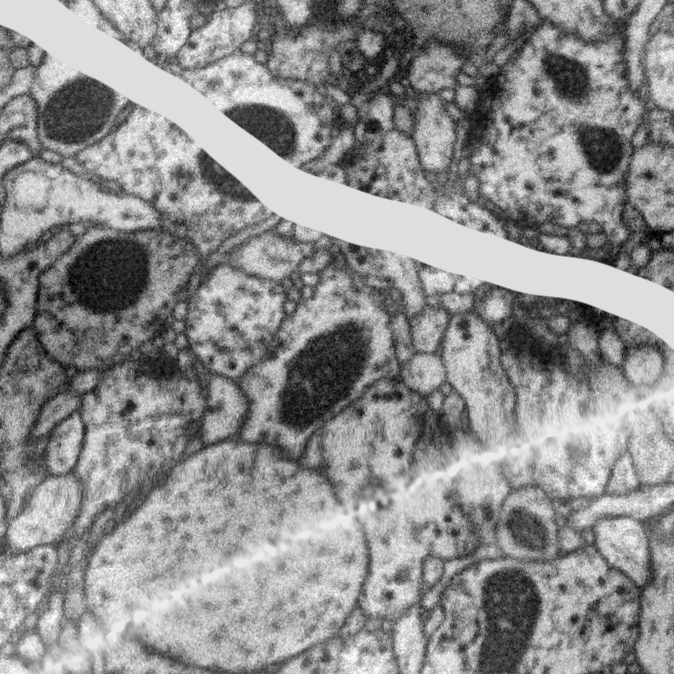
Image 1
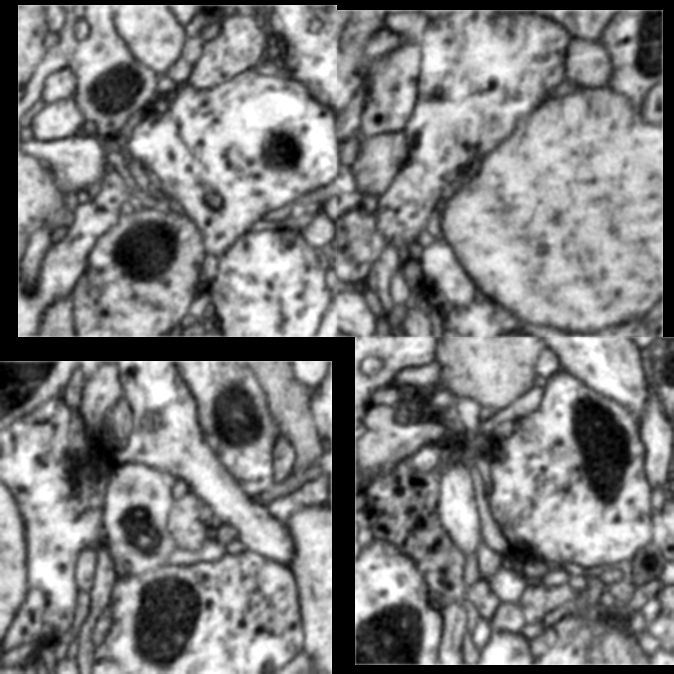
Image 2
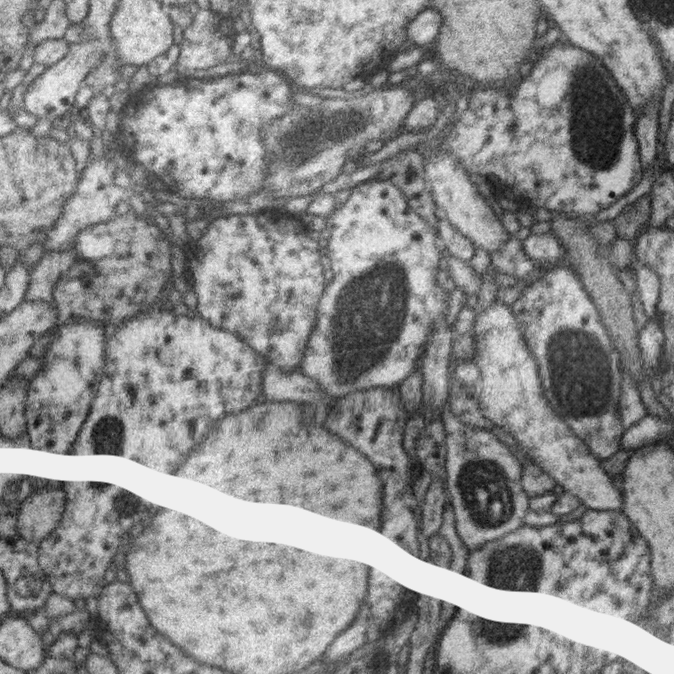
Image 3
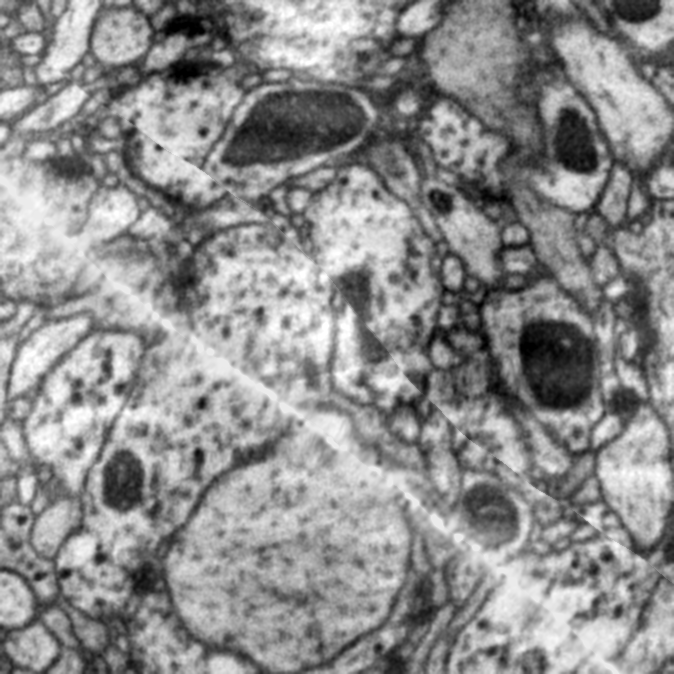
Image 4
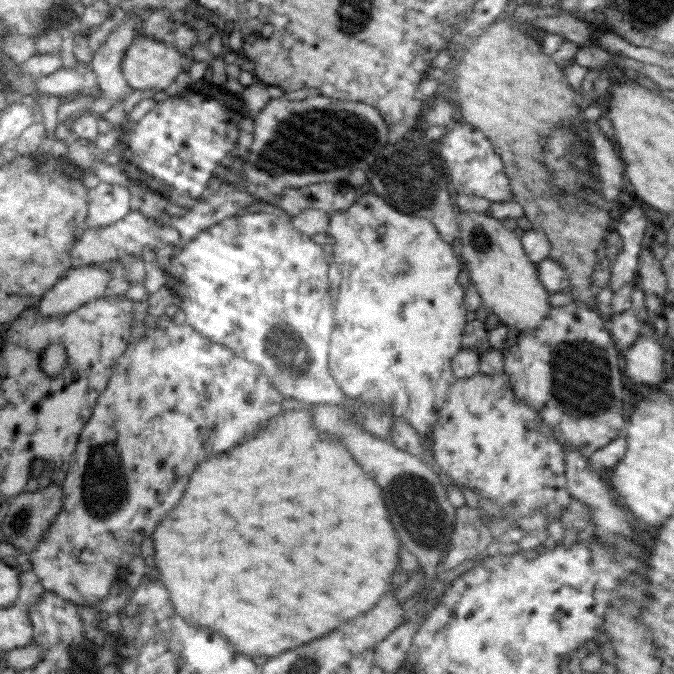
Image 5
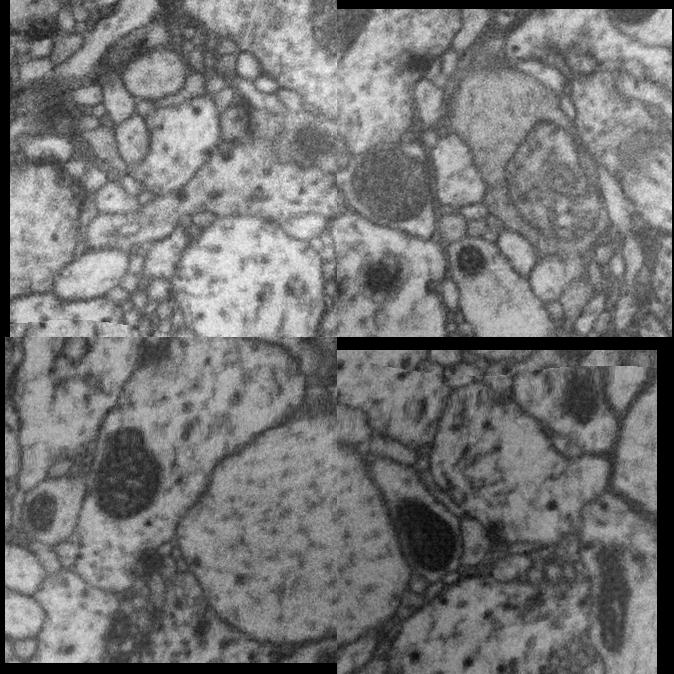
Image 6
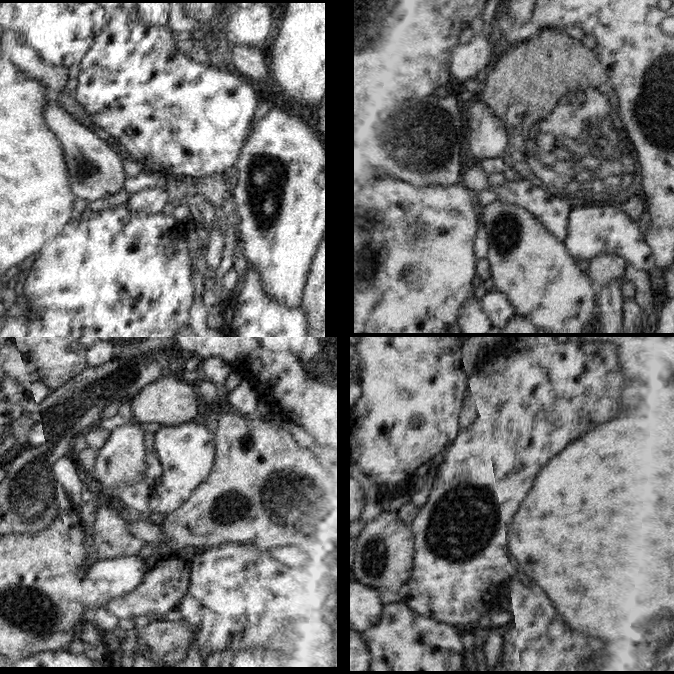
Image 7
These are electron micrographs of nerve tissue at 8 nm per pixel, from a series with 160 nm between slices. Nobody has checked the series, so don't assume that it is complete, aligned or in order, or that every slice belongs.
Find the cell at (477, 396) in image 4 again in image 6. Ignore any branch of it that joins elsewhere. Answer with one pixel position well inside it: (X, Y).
(501, 467)

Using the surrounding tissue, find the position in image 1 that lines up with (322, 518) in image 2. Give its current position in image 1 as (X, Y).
(661, 514)

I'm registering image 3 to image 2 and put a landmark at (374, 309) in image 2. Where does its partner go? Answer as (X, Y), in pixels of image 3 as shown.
(46, 645)

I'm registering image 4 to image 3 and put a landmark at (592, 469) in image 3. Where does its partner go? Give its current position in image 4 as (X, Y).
(570, 462)

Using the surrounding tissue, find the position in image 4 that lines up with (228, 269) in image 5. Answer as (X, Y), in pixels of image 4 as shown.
(236, 276)

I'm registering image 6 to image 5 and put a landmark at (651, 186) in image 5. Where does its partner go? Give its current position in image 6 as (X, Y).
(634, 195)

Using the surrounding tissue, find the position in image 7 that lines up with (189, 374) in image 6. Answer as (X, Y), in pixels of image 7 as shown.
(512, 373)

